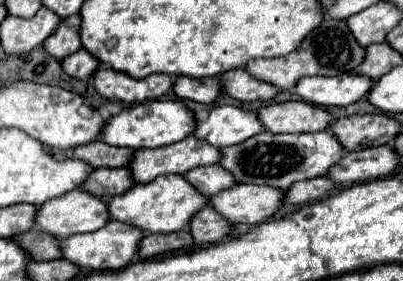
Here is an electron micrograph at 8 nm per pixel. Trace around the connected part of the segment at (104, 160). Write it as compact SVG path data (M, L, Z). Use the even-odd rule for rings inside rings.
M97 139L87 145L79 145L71 149L69 157L83 159L93 167L125 167L129 165L129 153L133 153L133 149L111 147L111 145L105 145L101 139Z

